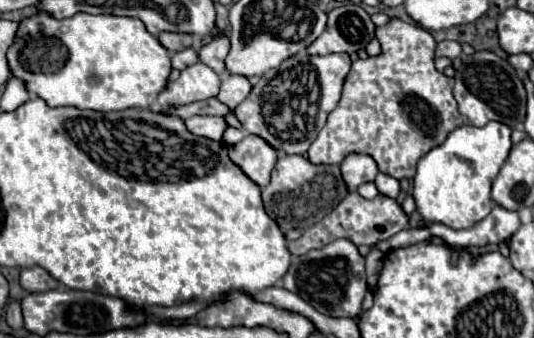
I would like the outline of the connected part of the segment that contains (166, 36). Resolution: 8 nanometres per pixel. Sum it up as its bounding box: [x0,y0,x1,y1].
[158,32,194,52]

